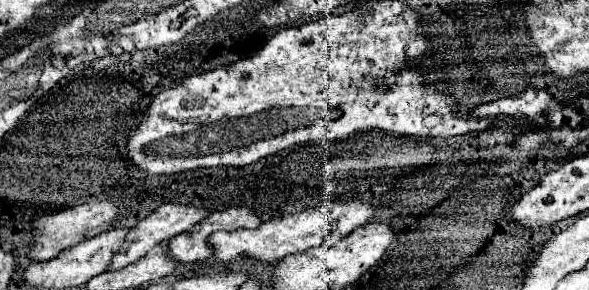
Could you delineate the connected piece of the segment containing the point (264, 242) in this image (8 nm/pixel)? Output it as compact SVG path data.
M348 201L348 203L336 203L332 209L322 207L316 211L302 211L294 215L286 215L280 219L272 219L268 223L262 223L256 229L240 229L234 233L228 231L216 231L208 237L208 247L212 249L216 261L230 267L236 259L256 259L260 263L272 263L280 261L286 255L292 253L304 253L306 249L322 245L326 239L330 245L338 243L342 237L352 233L356 227L368 223L374 219L376 209L362 201Z

